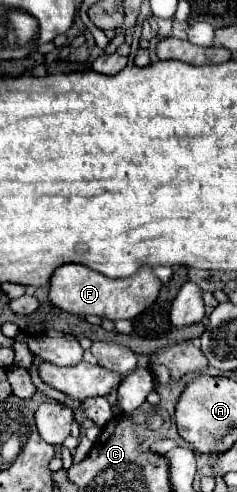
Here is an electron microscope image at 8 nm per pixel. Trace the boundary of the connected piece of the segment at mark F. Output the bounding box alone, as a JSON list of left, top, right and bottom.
[50,263,162,319]

